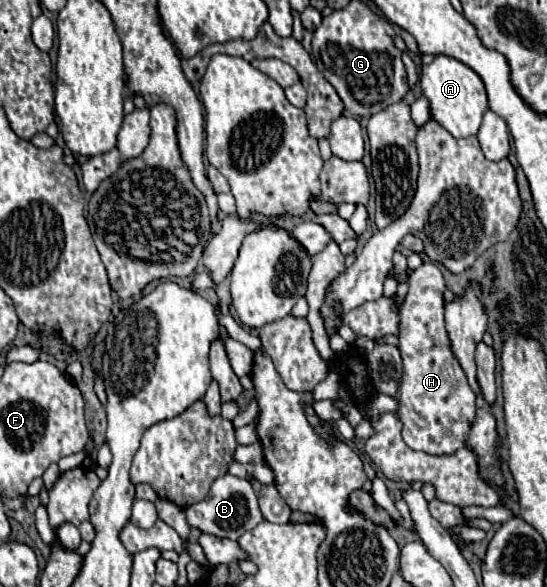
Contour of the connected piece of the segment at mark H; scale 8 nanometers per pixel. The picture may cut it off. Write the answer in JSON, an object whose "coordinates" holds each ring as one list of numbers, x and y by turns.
{"coordinates":[[427,261,411,273,409,293,401,307,399,351,403,357,403,381,397,409,403,421,403,439,411,449,433,455,453,453,467,445,467,431,475,419,475,393,451,353,443,321,445,281,437,263]]}

